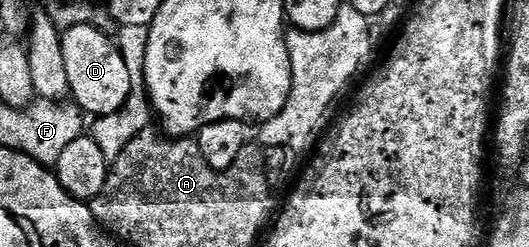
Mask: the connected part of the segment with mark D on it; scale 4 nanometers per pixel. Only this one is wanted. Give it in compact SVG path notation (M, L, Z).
M91 23L71 26L61 33L62 56L65 57L66 76L70 83L69 93L83 113L96 118L116 112L132 91L126 62L122 59L117 43L108 37L105 31Z

